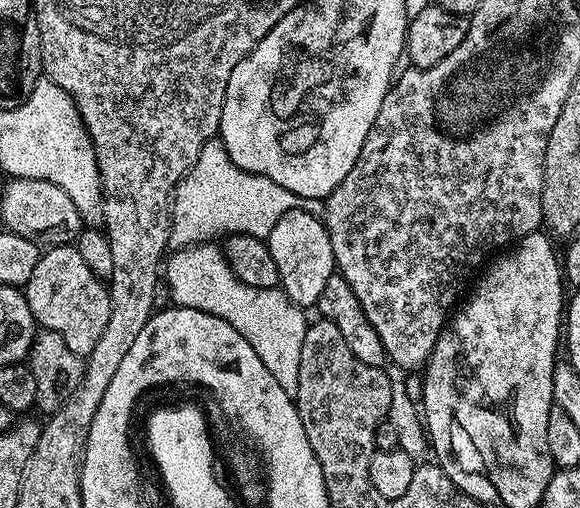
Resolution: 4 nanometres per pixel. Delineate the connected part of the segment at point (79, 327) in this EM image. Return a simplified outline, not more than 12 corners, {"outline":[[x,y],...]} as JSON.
{"outline":[[73,245],[40,254],[36,324],[86,357],[109,325],[108,284]]}

